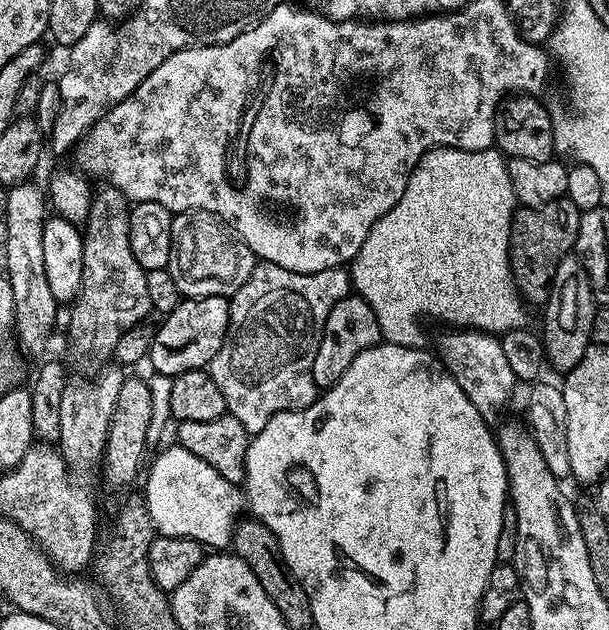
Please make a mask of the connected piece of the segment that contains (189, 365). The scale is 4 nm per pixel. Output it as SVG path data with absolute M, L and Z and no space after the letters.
M225 295L200 297L199 299L186 297L176 305L176 309L172 309L172 313L165 315L161 322L162 324L157 324L148 356L148 363L154 366L153 370L157 374L171 377L189 371L201 371L209 368L216 353L226 343L226 330L230 324L230 301Z

